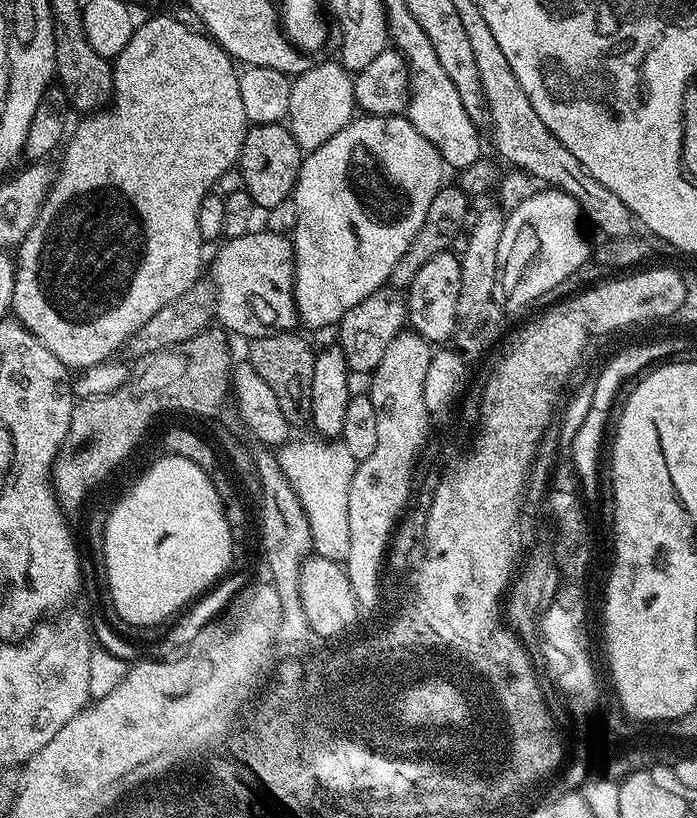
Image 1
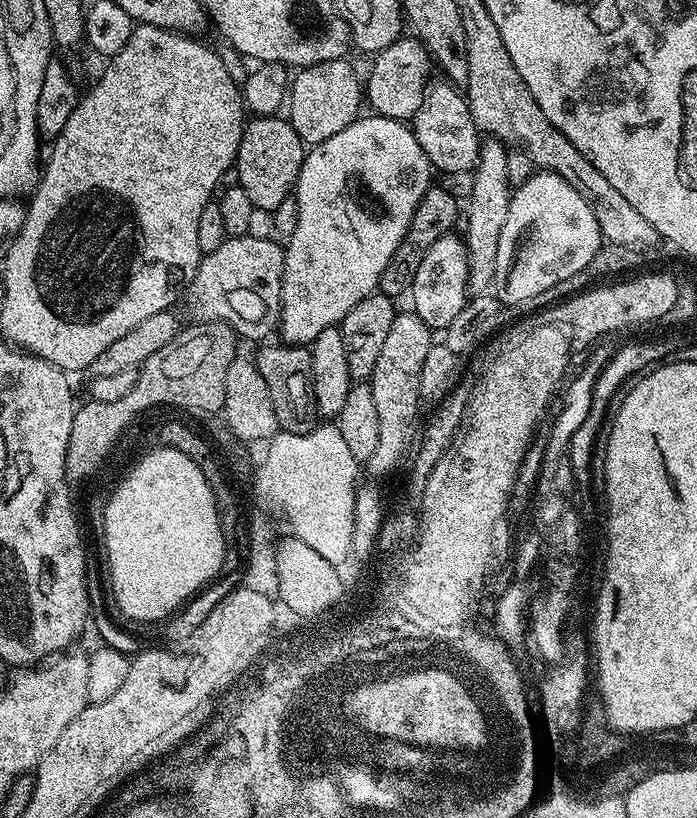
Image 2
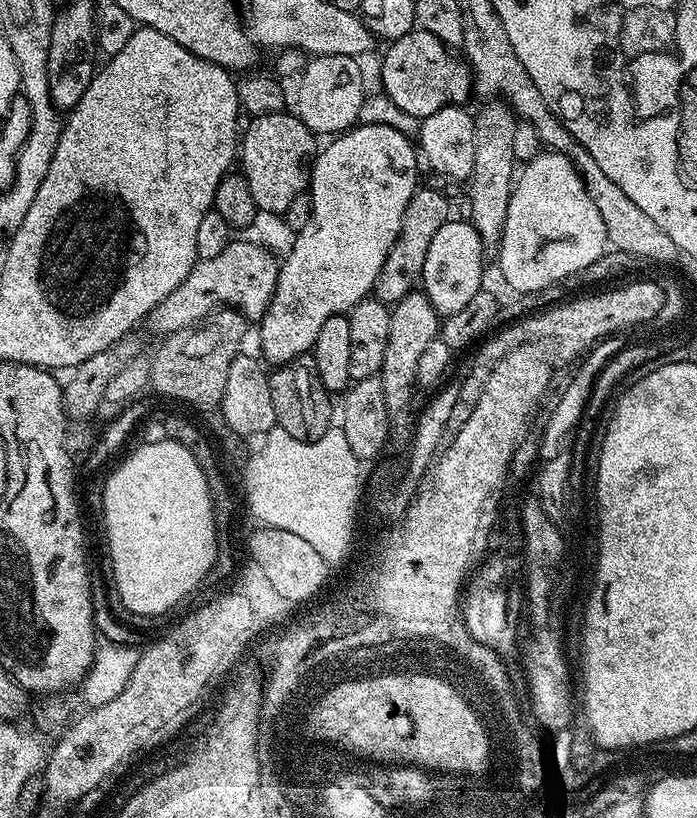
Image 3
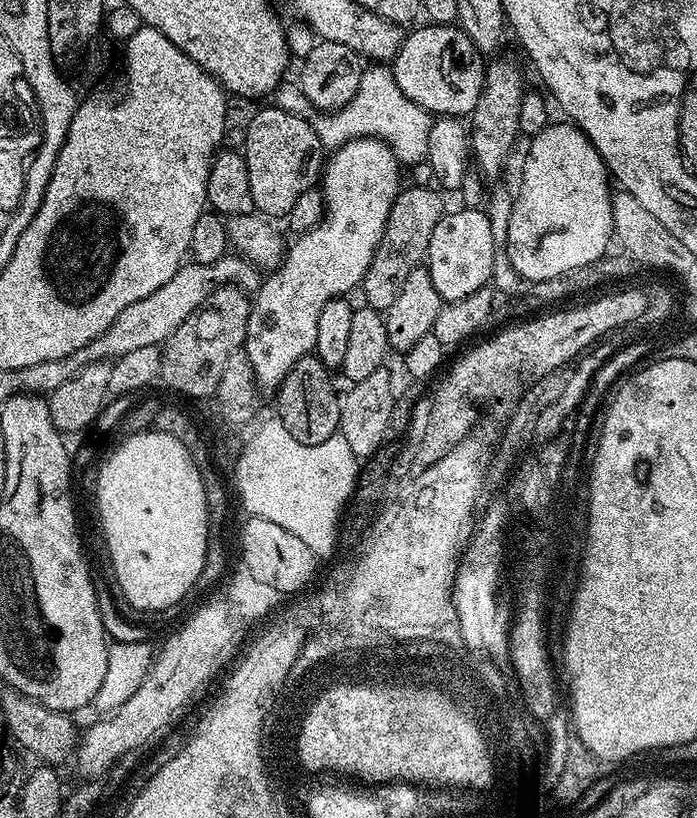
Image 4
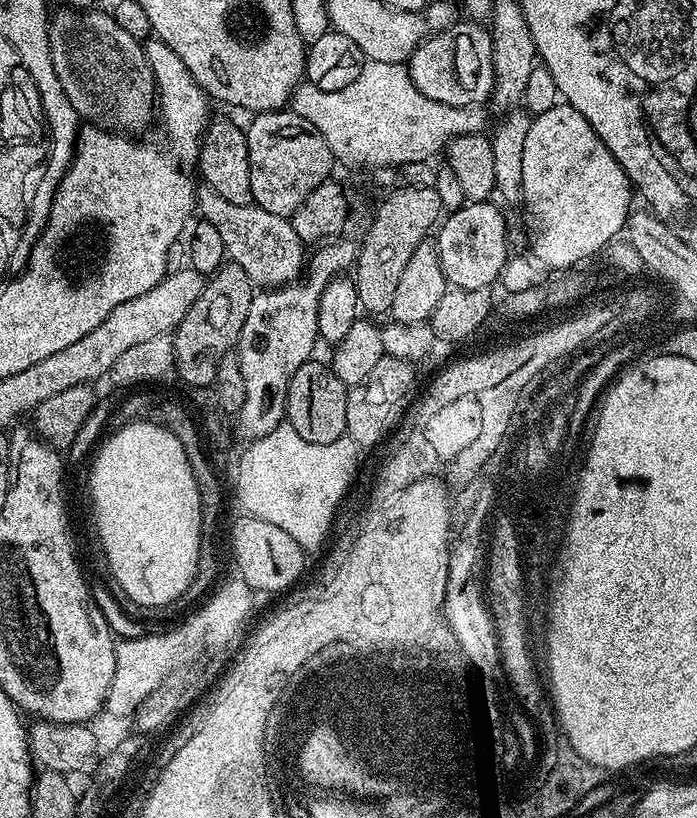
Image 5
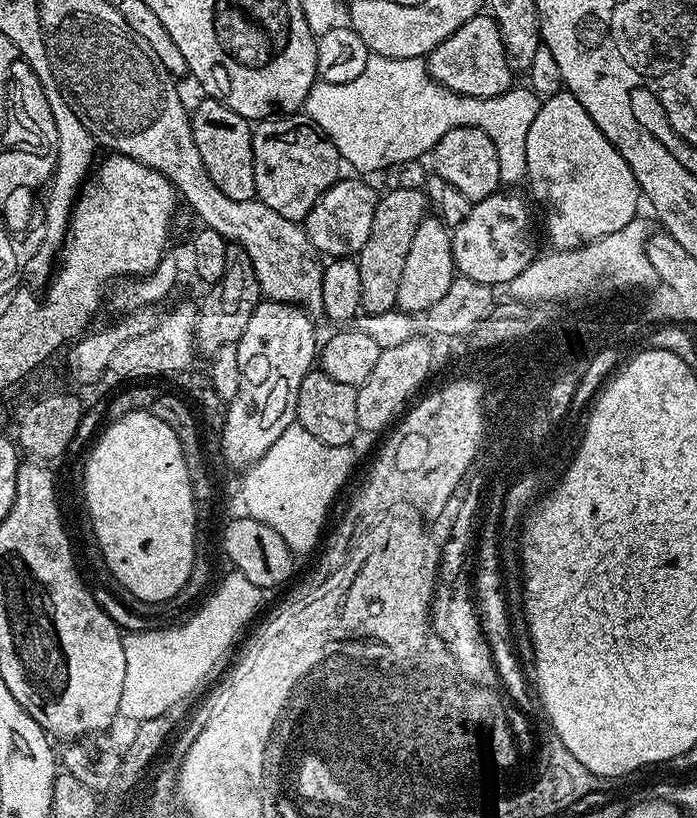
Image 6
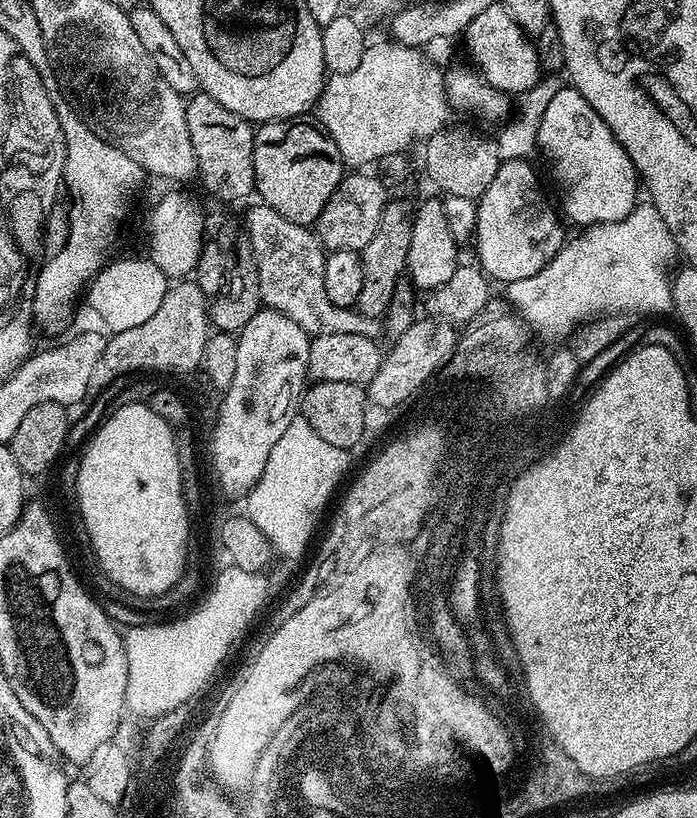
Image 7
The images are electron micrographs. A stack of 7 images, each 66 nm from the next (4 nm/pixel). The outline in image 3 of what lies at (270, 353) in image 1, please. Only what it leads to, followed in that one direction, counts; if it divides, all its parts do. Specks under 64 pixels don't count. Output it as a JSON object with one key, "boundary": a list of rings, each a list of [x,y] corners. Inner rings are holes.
{"boundary":[[[311,354],[297,356],[289,364],[273,367],[268,381],[270,382],[270,399],[274,402],[276,423],[282,430],[286,430],[286,434],[299,440],[317,440],[333,427],[333,397],[322,386]]]}

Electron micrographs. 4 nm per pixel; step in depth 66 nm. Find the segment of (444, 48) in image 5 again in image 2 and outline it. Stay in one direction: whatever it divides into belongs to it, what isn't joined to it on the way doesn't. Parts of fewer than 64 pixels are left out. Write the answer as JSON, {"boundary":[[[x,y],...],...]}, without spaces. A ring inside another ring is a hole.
{"boundary":[[[411,39],[395,40],[386,50],[375,53],[368,82],[366,78],[366,100],[372,103],[371,111],[377,116],[393,116],[395,120],[408,122],[425,102],[428,71],[433,71],[434,64],[419,39]]]}

